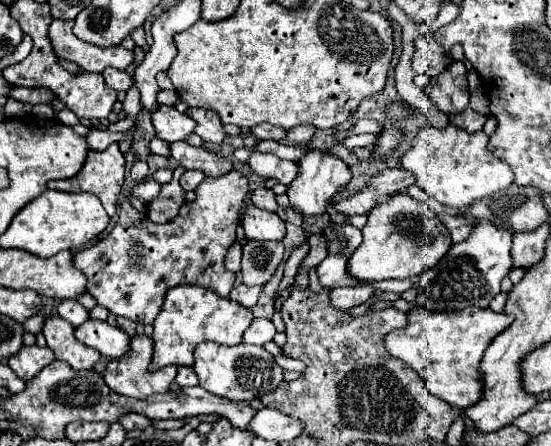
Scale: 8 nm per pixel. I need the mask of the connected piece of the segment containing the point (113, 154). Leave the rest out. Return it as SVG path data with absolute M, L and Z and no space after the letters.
M118 143L104 151L88 151L88 159L78 175L66 181L50 181L48 189L68 191L68 193L94 193L106 213L112 217L116 213L116 201L124 183L126 159L118 149Z

